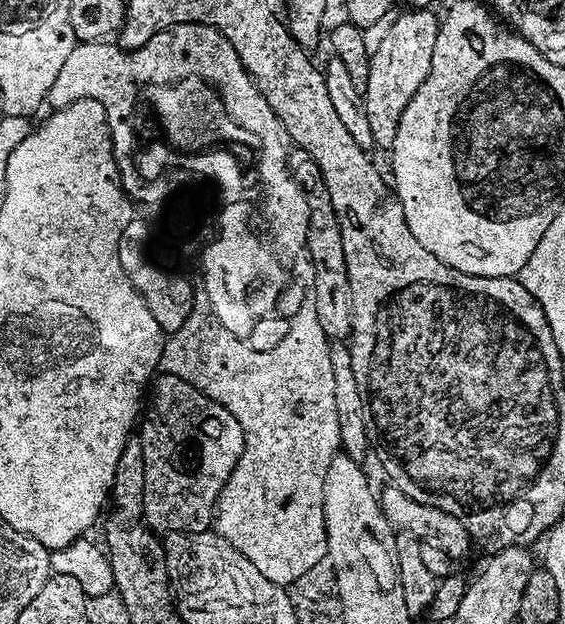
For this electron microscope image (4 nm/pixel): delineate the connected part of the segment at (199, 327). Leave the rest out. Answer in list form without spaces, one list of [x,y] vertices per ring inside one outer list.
[[[182,23],[155,33],[146,44],[137,49],[132,45],[108,44],[112,43],[107,40],[77,43],[74,51],[70,51],[66,63],[62,63],[62,71],[58,71],[58,79],[54,79],[54,87],[50,87],[47,104],[52,105],[53,110],[64,109],[70,102],[87,97],[102,103],[112,136],[112,150],[129,197],[135,199],[143,187],[135,164],[138,144],[136,145],[132,112],[136,109],[136,96],[141,96],[142,86],[148,77],[160,77],[160,73],[164,73],[164,77],[176,77],[176,73],[184,73],[184,69],[200,69],[204,77],[212,77],[212,81],[224,81],[224,93],[240,93],[240,101],[244,101],[236,117],[244,117],[244,121],[248,121],[248,125],[252,125],[252,129],[264,137],[264,148],[258,151],[258,162],[263,166],[264,184],[261,190],[264,195],[264,213],[268,216],[268,229],[272,232],[271,244],[286,262],[291,276],[300,277],[301,283],[308,285],[304,302],[301,303],[288,334],[273,349],[251,349],[247,340],[234,336],[219,321],[207,321],[199,311],[193,311],[182,327],[165,340],[160,369],[178,379],[186,379],[186,383],[198,387],[202,395],[214,399],[214,403],[226,407],[226,411],[238,419],[244,432],[244,450],[216,501],[214,529],[226,539],[226,543],[242,551],[242,555],[246,555],[246,559],[250,559],[250,563],[254,563],[254,567],[258,567],[266,579],[288,586],[309,571],[318,559],[328,555],[328,536],[324,526],[324,480],[330,463],[342,449],[337,404],[334,403],[335,381],[330,361],[330,338],[322,331],[322,323],[318,323],[318,291],[312,287],[316,284],[316,268],[312,265],[312,256],[308,250],[308,228],[312,222],[314,205],[311,200],[308,202],[303,187],[292,178],[292,169],[288,166],[290,142],[286,127],[282,127],[282,119],[274,115],[270,103],[266,103],[262,91],[258,91],[252,82],[252,76],[242,67],[238,51],[230,47],[230,43],[217,29],[211,29],[209,25]]]

